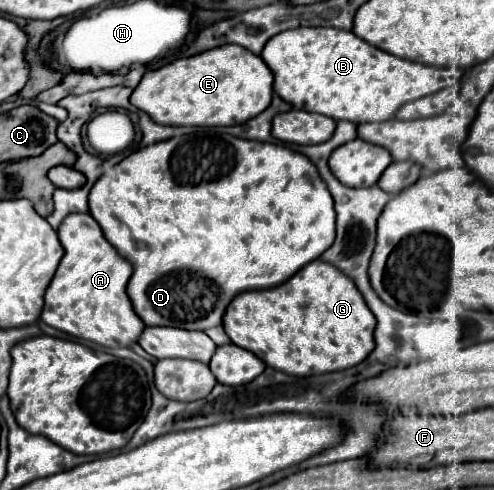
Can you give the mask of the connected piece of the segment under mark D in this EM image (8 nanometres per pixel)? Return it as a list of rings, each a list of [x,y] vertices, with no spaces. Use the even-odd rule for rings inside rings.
[[[198,131],[174,139],[166,139],[148,147],[142,147],[134,153],[130,153],[126,159],[122,159],[118,165],[108,169],[92,187],[88,197],[90,215],[98,221],[98,225],[104,231],[104,237],[116,247],[116,251],[132,263],[134,273],[128,281],[128,297],[134,305],[134,311],[146,325],[166,325],[166,327],[180,327],[180,329],[198,329],[206,331],[210,327],[222,325],[222,315],[226,305],[234,299],[234,295],[250,289],[266,289],[276,287],[290,279],[298,269],[302,269],[306,263],[318,259],[336,237],[336,213],[332,195],[326,189],[326,183],[320,179],[318,169],[310,163],[308,157],[302,153],[296,153],[288,147],[274,145],[274,143],[262,143],[262,141],[246,141],[228,133],[210,133],[210,131]],[[184,159],[182,167],[176,167],[174,161]]]

